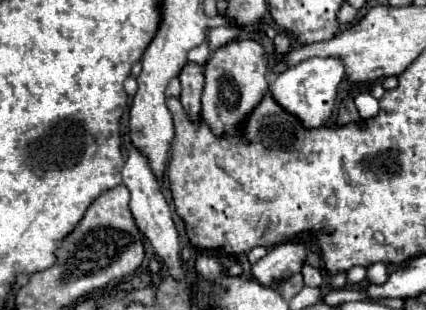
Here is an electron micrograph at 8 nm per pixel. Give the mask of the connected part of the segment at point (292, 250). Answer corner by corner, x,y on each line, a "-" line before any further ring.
284,242
252,266
250,278
262,282
262,286
276,286
302,270
306,254
308,246
304,242

